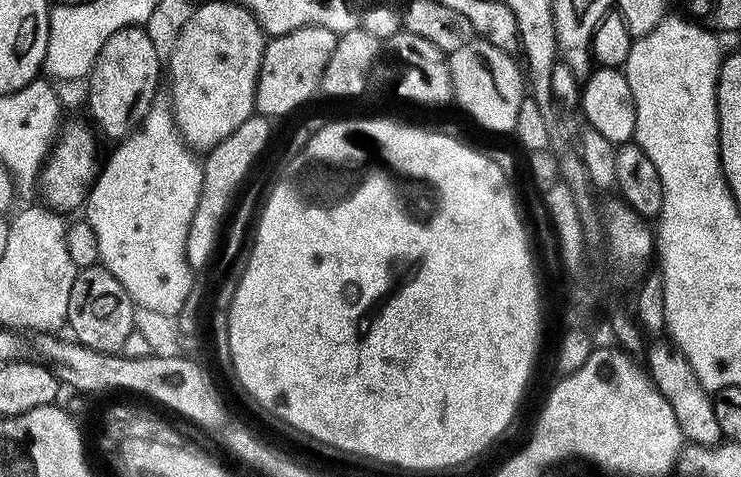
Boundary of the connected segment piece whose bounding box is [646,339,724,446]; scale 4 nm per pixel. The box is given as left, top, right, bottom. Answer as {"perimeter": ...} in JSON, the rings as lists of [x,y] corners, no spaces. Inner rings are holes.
{"perimeter":[[[667,339],[664,340],[647,345],[646,371],[652,377],[652,383],[656,385],[662,398],[670,402],[670,410],[674,410],[674,418],[678,418],[678,426],[687,443],[702,446],[721,443],[724,435],[722,426],[718,426],[718,414],[714,414],[713,393],[707,392],[702,382],[698,382],[698,374],[694,374],[690,362],[686,362],[679,348]]]}

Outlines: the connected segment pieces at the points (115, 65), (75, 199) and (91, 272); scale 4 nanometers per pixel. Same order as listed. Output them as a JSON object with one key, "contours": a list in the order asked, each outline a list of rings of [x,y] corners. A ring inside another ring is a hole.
{"contours":[[[[144,26],[123,28],[110,34],[86,80],[88,112],[92,115],[91,123],[95,131],[101,137],[104,135],[111,142],[119,142],[143,120],[152,107],[152,101],[157,99],[156,87],[162,84],[160,52],[161,49],[150,40]]],[[[72,124],[59,133],[43,166],[38,181],[41,200],[51,211],[58,214],[81,209],[96,178],[100,157],[96,146],[97,137],[89,125]]],[[[93,262],[89,268],[81,267],[74,278],[74,286],[70,286],[70,302],[68,303],[68,319],[66,321],[67,331],[72,331],[71,339],[77,344],[82,344],[88,348],[89,353],[119,353],[127,344],[127,336],[134,331],[132,325],[132,312],[134,305],[128,292],[122,286],[110,270],[106,270],[103,264]]]]}

